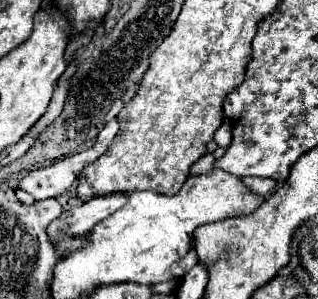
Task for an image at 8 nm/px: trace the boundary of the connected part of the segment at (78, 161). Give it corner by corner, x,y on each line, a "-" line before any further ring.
112,120
108,122
102,132
100,138
96,140
96,144
72,158
64,158
58,160
46,168
28,172
28,176
20,182
20,188
24,188
28,194
32,194
36,200
46,200
46,198
58,198
60,194
64,194
72,182
76,180
78,172
92,164
114,140
114,136
118,134
118,122

